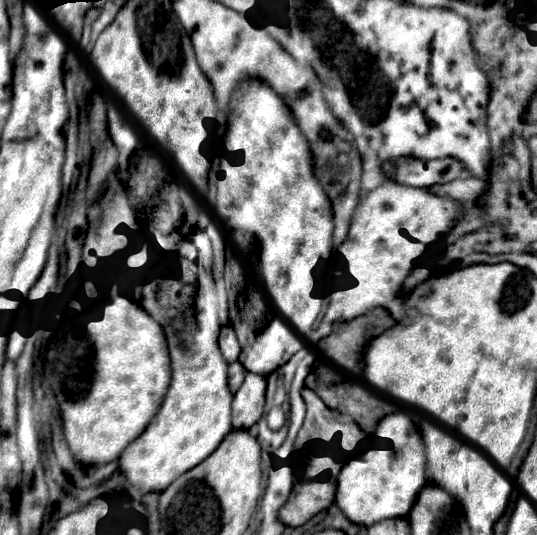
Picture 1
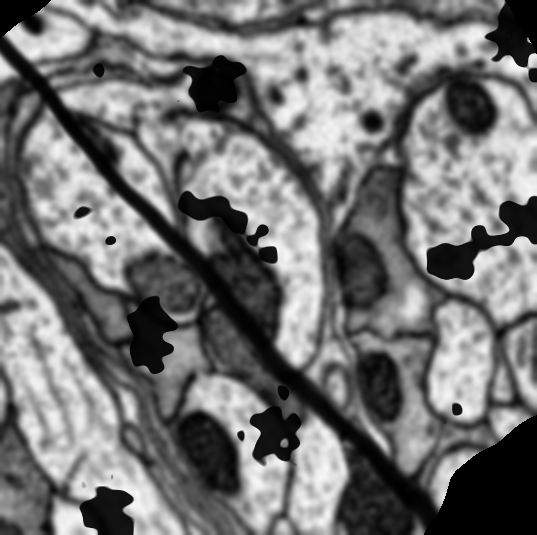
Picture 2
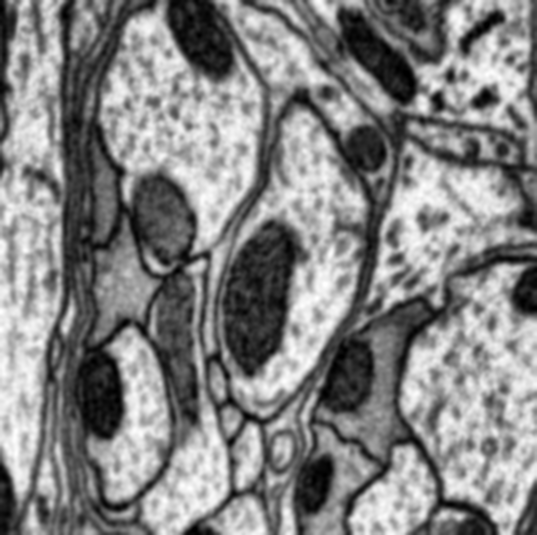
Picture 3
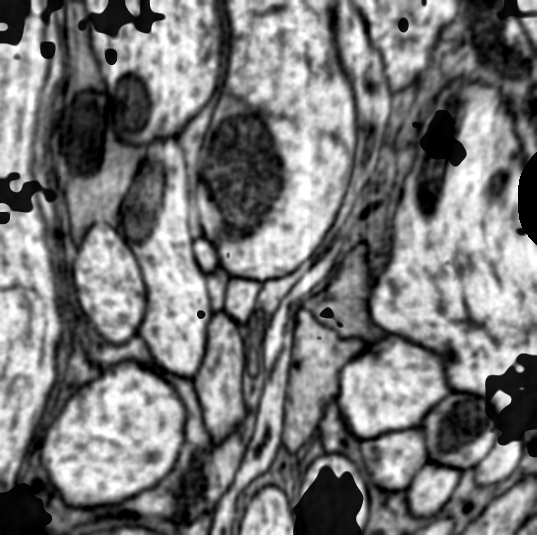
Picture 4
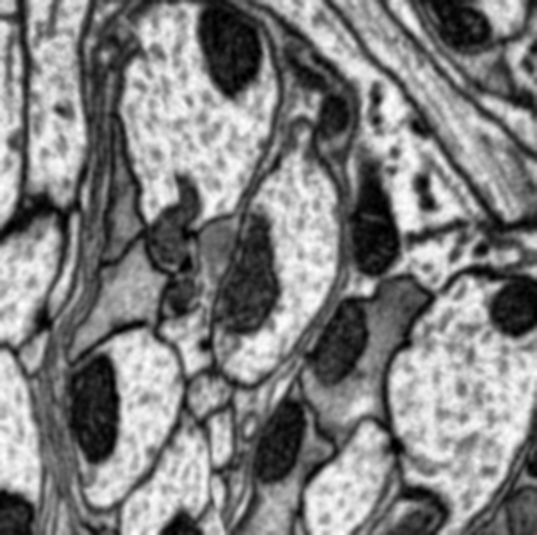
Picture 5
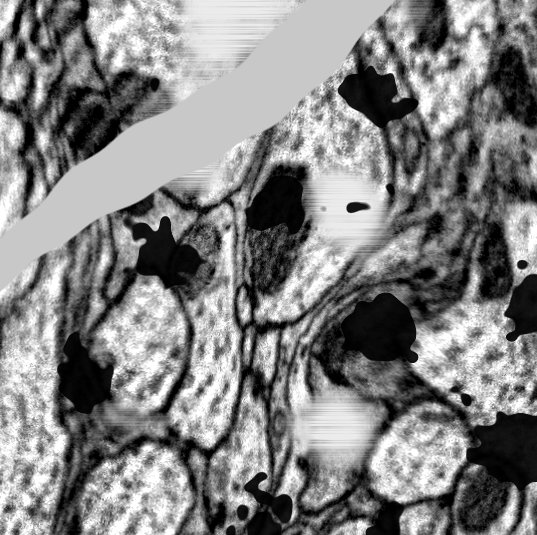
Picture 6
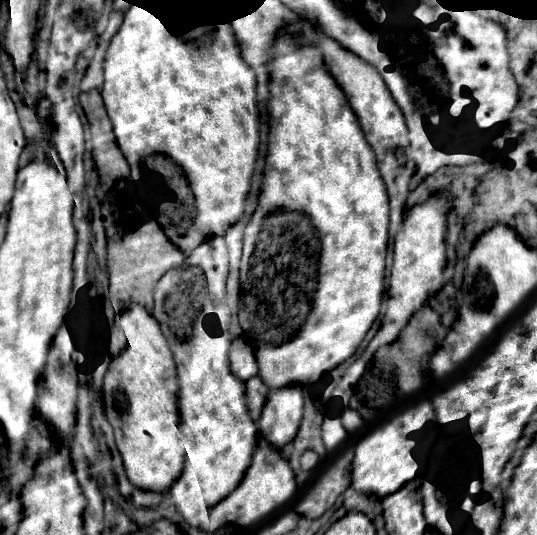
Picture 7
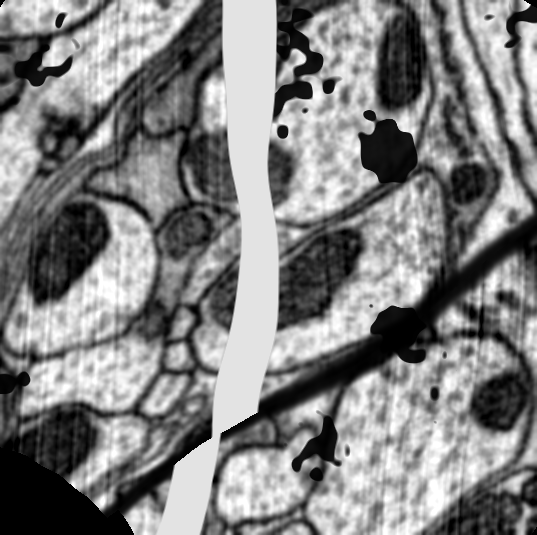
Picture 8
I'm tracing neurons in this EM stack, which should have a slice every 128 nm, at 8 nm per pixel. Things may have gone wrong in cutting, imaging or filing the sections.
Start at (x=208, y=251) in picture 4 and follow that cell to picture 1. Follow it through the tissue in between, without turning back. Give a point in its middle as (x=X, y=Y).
(x=230, y=346)

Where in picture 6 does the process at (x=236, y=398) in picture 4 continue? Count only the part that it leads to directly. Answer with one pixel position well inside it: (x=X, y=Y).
(x=239, y=474)

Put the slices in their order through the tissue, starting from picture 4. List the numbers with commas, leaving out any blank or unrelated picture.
4, 6, 7, 1, 3, 2, 8, 5

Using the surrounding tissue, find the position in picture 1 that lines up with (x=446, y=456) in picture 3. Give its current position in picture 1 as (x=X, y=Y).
(x=430, y=448)

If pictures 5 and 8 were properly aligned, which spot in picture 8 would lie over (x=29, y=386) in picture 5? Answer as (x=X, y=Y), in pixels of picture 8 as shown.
(x=17, y=193)

